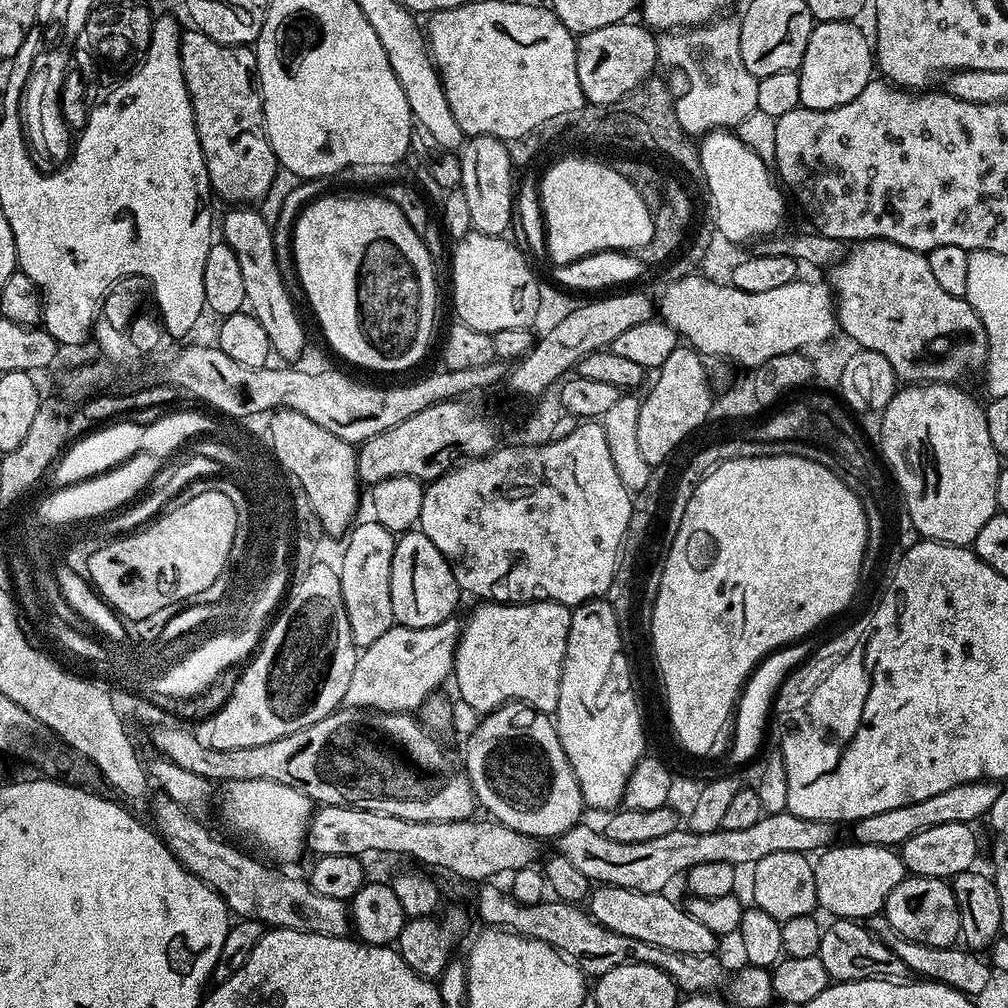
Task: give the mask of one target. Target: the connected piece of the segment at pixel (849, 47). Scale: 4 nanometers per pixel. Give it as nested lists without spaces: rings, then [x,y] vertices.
[[[819,22],[813,27],[806,54],[798,69],[800,74],[800,103],[805,108],[830,110],[858,98],[874,76],[874,48],[864,37],[859,23]]]

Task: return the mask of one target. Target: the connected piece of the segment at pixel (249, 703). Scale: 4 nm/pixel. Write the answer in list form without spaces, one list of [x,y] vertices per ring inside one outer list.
[[[313,562],[306,573],[308,577],[297,589],[296,596],[287,598],[275,613],[254,655],[243,665],[234,694],[230,694],[222,710],[199,725],[199,735],[214,750],[238,750],[241,746],[274,742],[326,718],[343,705],[346,686],[350,686],[350,674],[354,674],[358,649],[350,634],[350,618],[346,618],[346,606],[342,602],[340,573],[333,565],[331,568],[320,562]]]

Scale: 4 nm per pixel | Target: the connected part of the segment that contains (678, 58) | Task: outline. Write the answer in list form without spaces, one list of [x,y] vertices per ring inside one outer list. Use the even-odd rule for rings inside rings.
[[[724,19],[699,28],[668,30],[658,40],[659,63],[677,68],[688,79],[688,92],[676,96],[676,113],[684,133],[693,138],[717,130],[736,130],[758,106],[758,77],[742,62],[739,19]]]

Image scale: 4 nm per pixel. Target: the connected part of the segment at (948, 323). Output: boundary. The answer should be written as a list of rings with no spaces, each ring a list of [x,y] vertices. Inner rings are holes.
[[[861,240],[853,243],[845,251],[844,260],[833,266],[830,270],[830,276],[832,276],[830,287],[835,296],[834,303],[838,315],[839,331],[841,333],[844,331],[853,340],[851,342],[853,345],[882,354],[882,358],[886,358],[886,362],[890,362],[897,381],[907,382],[908,384],[954,384],[964,382],[967,376],[974,375],[979,368],[981,371],[987,365],[988,339],[986,338],[986,330],[982,326],[978,314],[968,305],[965,297],[955,296],[948,293],[947,290],[942,290],[941,284],[934,279],[934,274],[930,270],[930,262],[925,253],[915,252],[906,246],[898,246],[889,240]]]

